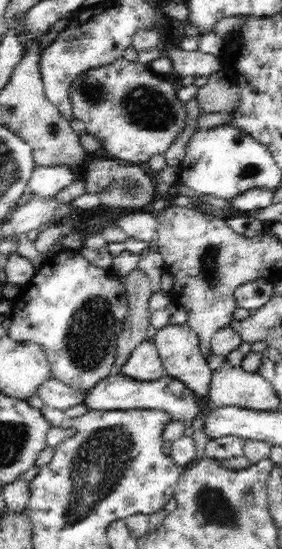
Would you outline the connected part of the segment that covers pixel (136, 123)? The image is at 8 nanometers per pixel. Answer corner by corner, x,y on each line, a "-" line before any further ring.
121,58
111,65
89,69
72,82
68,94
75,118
86,124
86,133
95,136
102,148
119,161
140,164
148,162
155,154
165,154
187,126
187,108
179,100
179,86
164,76
155,74
148,64
139,64

